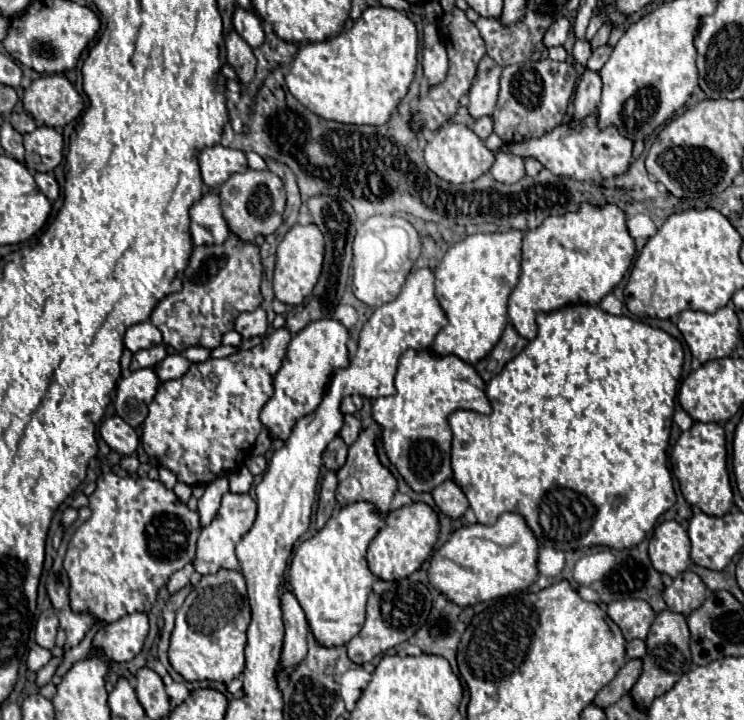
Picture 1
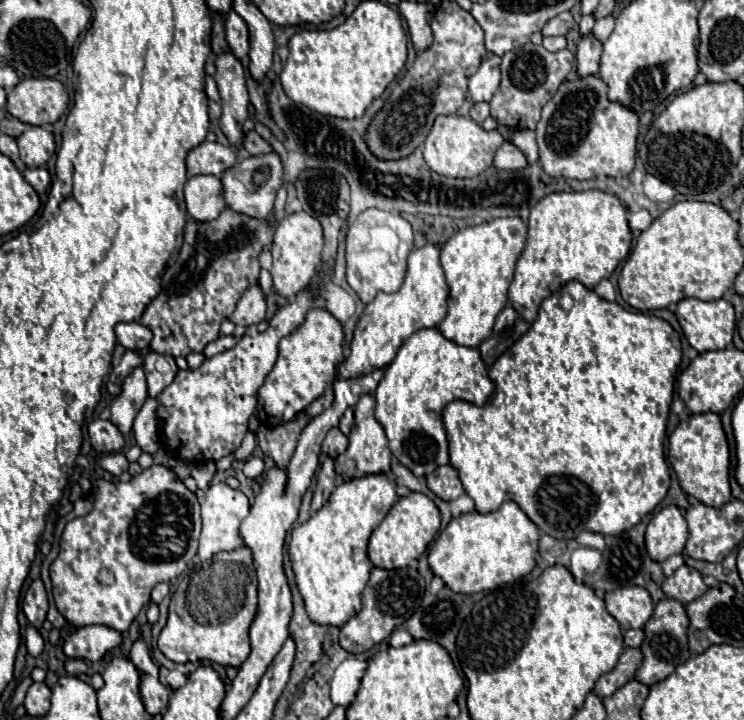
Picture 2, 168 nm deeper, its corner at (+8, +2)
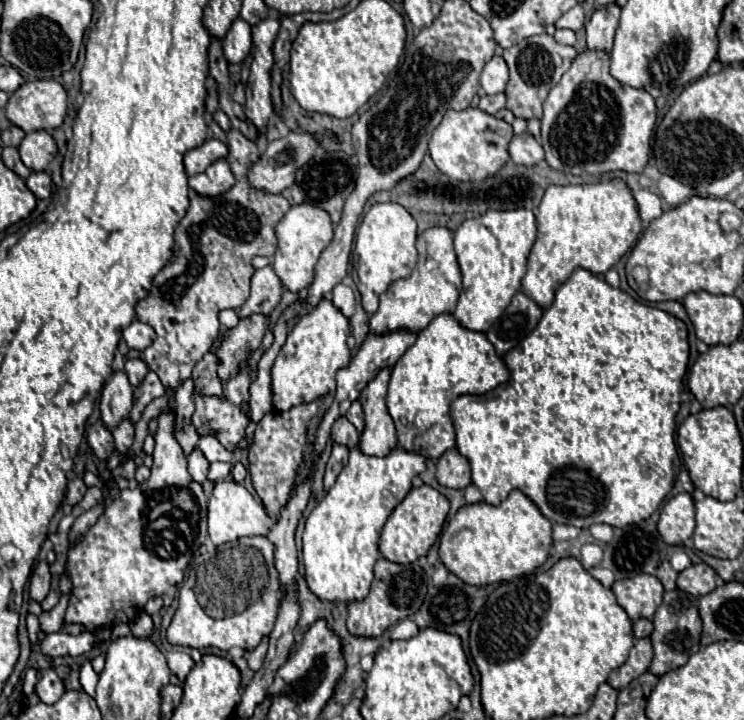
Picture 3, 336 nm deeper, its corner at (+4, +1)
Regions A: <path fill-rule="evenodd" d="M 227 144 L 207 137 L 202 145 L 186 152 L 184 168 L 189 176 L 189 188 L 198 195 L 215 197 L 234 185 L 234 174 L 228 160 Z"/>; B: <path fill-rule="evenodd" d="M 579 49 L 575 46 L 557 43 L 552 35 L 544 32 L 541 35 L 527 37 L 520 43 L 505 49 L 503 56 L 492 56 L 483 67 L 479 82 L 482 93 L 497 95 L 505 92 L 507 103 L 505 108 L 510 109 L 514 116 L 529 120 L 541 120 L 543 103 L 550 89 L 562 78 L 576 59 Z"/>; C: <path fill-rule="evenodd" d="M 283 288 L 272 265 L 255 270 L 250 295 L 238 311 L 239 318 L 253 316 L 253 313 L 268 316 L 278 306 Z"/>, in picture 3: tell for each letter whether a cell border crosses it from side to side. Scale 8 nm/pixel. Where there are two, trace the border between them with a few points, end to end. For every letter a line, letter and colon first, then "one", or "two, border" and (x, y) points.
A: two, border (224, 158), (215, 160), (201, 172), (189, 176)
B: two, border (503, 56), (508, 70), (508, 79), (504, 87), (505, 91)
C: one

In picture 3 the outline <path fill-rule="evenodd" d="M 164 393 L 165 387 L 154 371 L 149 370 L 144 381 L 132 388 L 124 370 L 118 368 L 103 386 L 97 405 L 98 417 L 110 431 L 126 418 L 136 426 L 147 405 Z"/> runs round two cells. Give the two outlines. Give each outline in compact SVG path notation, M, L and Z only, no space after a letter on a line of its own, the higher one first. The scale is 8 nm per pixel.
M122 368L116 369L104 384L98 400L97 413L106 428L113 431L117 425L129 418L133 406L133 388Z
M148 371L146 378L138 387L133 388L133 406L130 410L129 421L137 425L142 418L144 409L153 401L154 398L164 395L165 387L154 371Z

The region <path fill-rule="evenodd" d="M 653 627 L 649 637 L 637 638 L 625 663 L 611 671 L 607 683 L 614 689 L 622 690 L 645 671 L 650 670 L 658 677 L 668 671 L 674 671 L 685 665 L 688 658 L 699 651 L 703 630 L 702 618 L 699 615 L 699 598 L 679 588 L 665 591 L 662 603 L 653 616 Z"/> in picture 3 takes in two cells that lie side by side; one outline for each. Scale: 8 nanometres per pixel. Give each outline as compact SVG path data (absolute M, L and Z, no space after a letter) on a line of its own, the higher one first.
M679 588L665 591L662 603L653 616L653 627L649 635L653 645L653 661L649 670L660 677L685 665L688 658L701 648L703 624L699 615L699 598Z
M649 637L637 638L629 651L628 658L618 669L613 669L607 683L614 689L622 690L631 681L649 671L653 661L653 645Z

